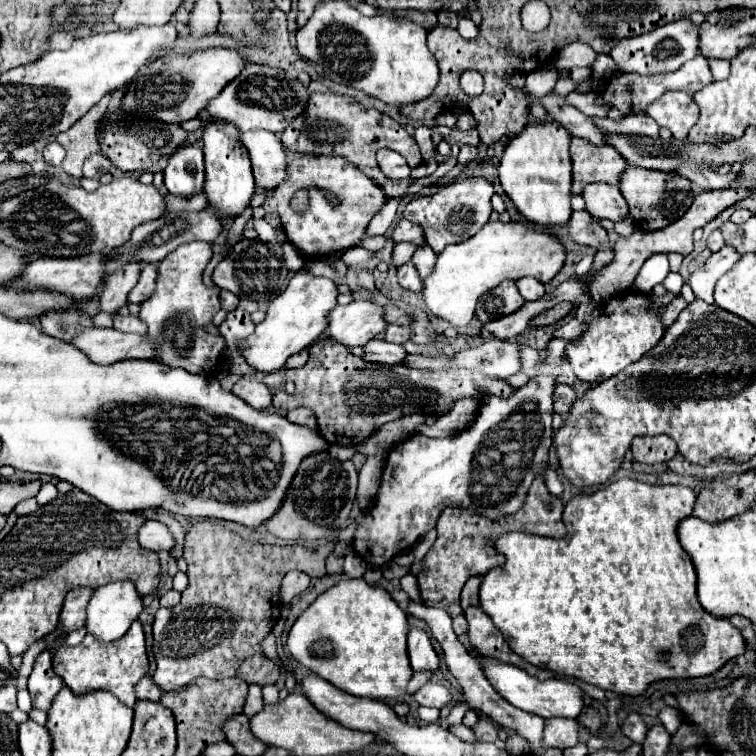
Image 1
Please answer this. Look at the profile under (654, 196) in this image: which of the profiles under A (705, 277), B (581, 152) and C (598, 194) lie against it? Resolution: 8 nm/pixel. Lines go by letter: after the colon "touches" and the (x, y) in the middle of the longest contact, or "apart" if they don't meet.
A: apart
B: touches (620, 174)
C: touches (624, 199)

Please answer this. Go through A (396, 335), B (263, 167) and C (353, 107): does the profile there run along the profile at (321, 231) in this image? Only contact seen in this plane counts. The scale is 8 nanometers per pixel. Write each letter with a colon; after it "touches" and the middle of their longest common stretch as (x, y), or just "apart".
A: apart
B: touches (286, 174)
C: touches (336, 156)

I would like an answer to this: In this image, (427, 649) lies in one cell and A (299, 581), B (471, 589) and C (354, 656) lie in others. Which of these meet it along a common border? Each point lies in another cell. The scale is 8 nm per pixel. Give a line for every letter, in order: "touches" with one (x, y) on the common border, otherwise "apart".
A: apart
B: apart
C: touches (407, 651)

